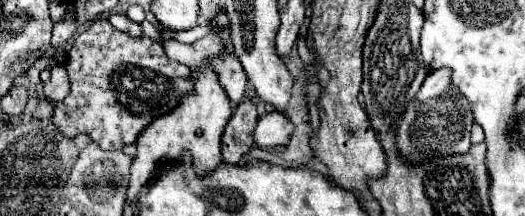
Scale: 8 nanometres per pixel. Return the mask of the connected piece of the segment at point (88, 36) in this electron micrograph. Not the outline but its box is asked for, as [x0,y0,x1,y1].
[55,19,195,149]

